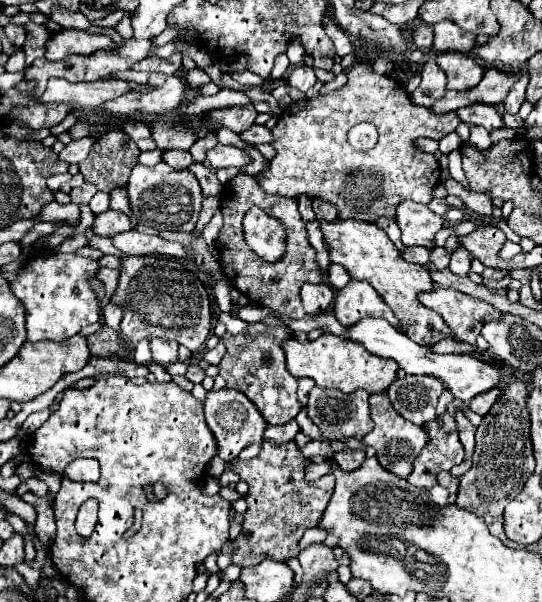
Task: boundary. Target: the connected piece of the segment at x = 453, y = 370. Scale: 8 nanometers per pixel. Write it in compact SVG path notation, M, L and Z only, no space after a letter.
M364 318L364 320L356 322L344 338L362 342L372 354L396 360L396 364L406 374L430 374L430 376L440 378L446 384L446 388L450 388L454 392L454 396L464 402L470 402L476 394L486 392L500 382L500 370L496 370L494 366L490 366L470 354L436 354L430 346L420 346L420 344L412 342L406 334L396 330L384 318Z

